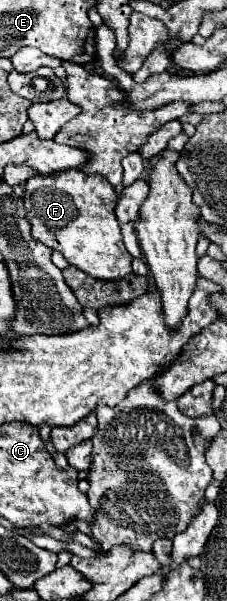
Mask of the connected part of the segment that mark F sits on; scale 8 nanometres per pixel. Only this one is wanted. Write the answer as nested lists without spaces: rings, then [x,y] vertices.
[[[80,169],[36,175],[26,181],[22,201],[28,211],[26,219],[32,225],[32,237],[60,251],[70,265],[104,281],[122,279],[132,271],[132,255],[124,247],[114,215],[118,195],[102,175],[90,175]]]

